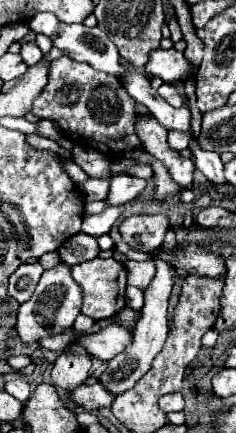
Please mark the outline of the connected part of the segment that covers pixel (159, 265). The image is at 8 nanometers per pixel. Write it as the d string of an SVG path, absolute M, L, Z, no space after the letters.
M156 262L156 276L154 282L150 284L150 290L144 292L144 308L142 308L142 318L138 320L136 328L134 328L134 346L130 346L130 350L126 350L126 354L118 354L118 358L112 358L108 362L108 368L98 376L98 382L112 394L112 396L120 396L126 390L134 388L136 382L150 370L152 360L156 358L156 354L164 348L166 336L168 336L168 300L170 300L170 292L172 292L172 270L170 266L166 266L164 262Z

